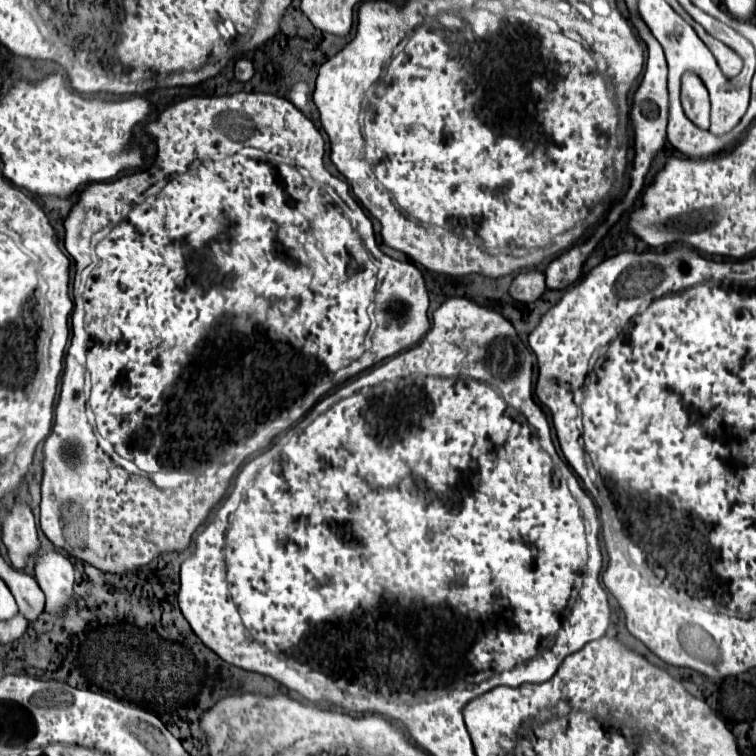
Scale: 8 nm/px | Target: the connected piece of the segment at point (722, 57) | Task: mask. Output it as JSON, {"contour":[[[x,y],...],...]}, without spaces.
{"contour":[[[698,24],[696,30],[698,30],[700,38],[706,42],[706,46],[710,46],[710,52],[712,52],[714,58],[718,60],[718,66],[720,66],[720,70],[724,72],[724,76],[734,78],[736,74],[740,74],[740,70],[742,70],[742,58],[740,58],[734,50],[730,50],[730,46],[726,46],[726,44],[720,42],[720,40],[716,40],[714,36],[710,36],[700,24]]]}

